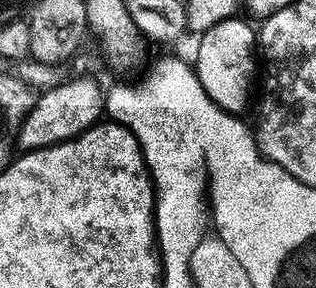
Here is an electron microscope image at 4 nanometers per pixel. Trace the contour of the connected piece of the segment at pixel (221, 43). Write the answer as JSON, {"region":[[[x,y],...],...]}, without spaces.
{"region":[[[234,16],[207,28],[200,35],[197,46],[197,62],[195,69],[199,84],[203,84],[203,92],[215,100],[219,108],[228,114],[244,115],[244,110],[249,106],[249,93],[253,90],[253,73],[259,70],[259,62],[253,59],[259,50],[259,34],[241,19]]]}

